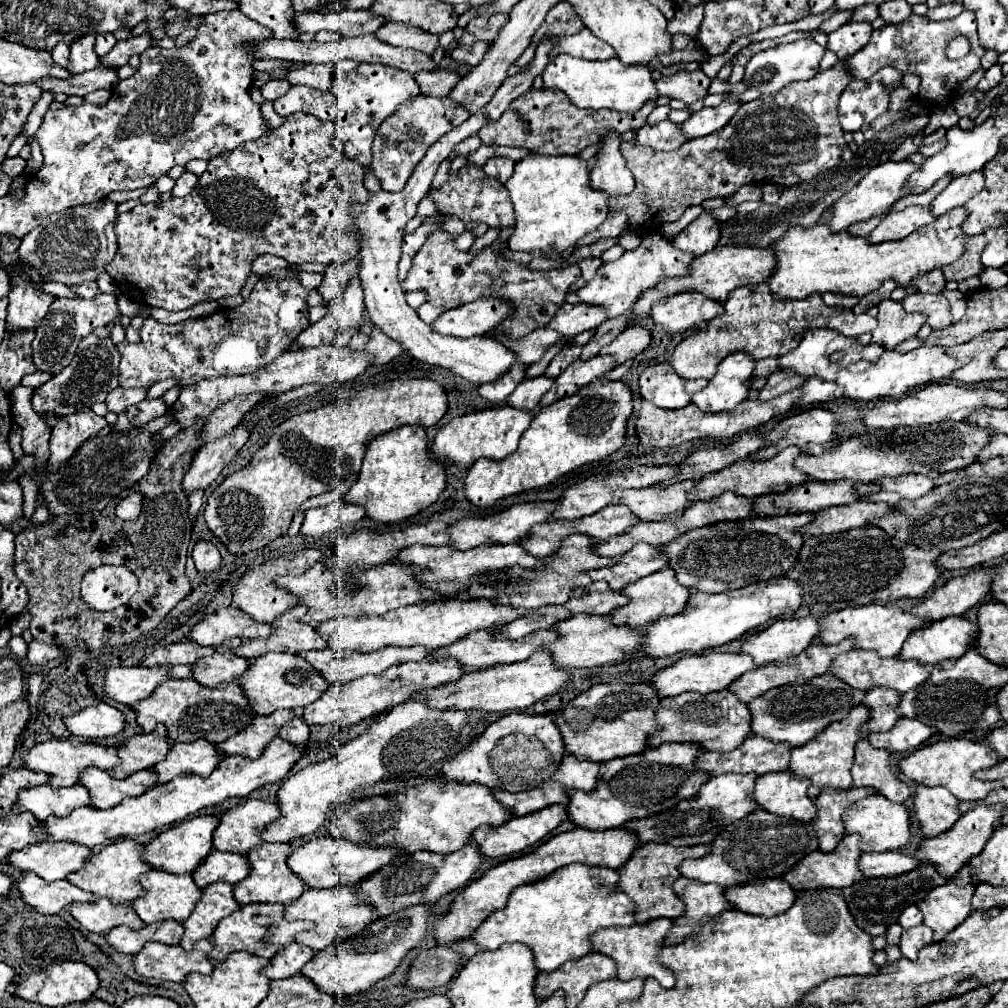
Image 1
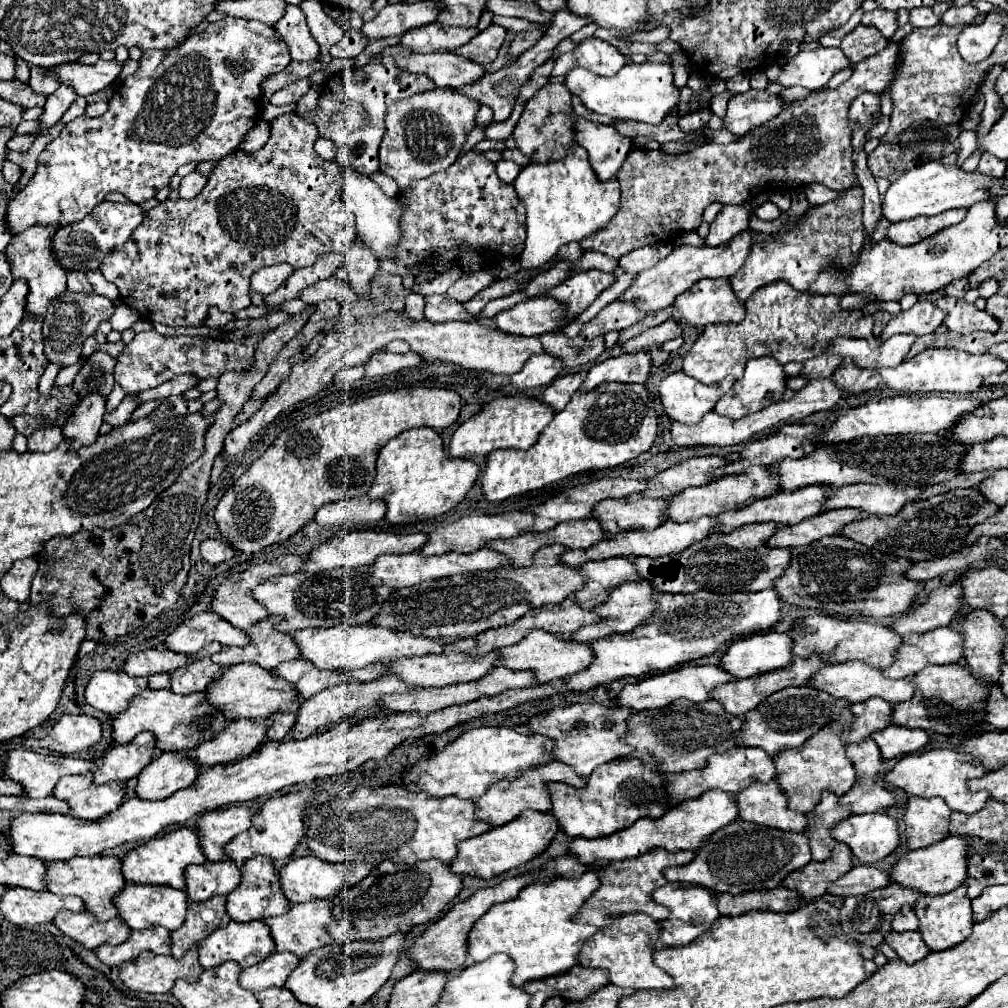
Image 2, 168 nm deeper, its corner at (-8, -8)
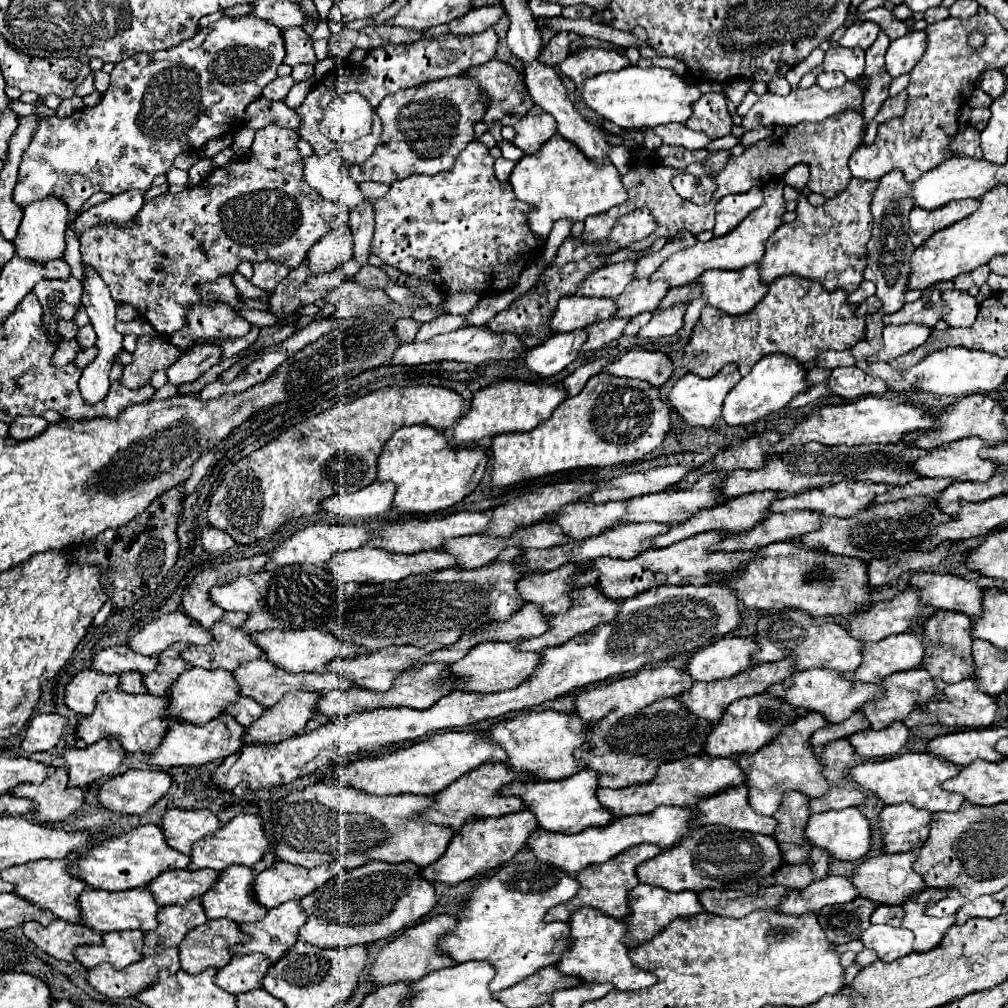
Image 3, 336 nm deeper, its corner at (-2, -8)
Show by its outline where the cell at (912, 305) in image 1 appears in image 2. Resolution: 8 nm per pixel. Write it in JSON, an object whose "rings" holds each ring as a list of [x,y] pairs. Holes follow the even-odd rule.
{"rings":[[[944,296],[938,298],[934,304],[946,312],[944,326],[948,326],[948,330],[952,332],[968,334],[974,330],[988,330],[988,332],[998,330],[998,322],[992,316],[988,316],[984,310],[978,310],[974,304],[968,304],[966,300]]]}

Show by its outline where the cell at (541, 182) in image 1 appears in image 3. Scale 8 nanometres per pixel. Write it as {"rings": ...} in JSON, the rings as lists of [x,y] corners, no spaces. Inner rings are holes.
{"rings":[[[552,136],[534,156],[522,156],[510,174],[510,184],[520,200],[536,206],[536,210],[530,212],[530,228],[540,238],[548,236],[556,220],[586,220],[588,216],[624,204],[628,198],[620,174],[610,160],[596,164],[562,136]]]}

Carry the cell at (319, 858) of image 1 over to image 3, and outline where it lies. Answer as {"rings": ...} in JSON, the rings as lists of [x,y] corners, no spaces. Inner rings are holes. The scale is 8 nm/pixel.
{"rings":[[[274,862],[270,868],[262,870],[260,874],[256,874],[254,878],[254,898],[260,906],[264,908],[274,908],[282,902],[288,902],[288,900],[300,900],[302,896],[310,894],[314,888],[322,886],[326,880],[330,880],[332,876],[340,874],[340,868],[344,870],[344,866],[340,862],[330,862],[330,864],[322,864],[322,866],[316,866],[316,868],[300,868],[300,866],[294,866],[294,864],[288,864],[288,862]]]}

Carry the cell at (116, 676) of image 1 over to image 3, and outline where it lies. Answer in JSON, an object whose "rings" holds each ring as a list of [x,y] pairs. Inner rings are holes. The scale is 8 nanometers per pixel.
{"rings":[[[96,670],[78,672],[64,688],[66,706],[78,716],[88,716],[94,710],[96,696],[118,688],[118,676],[106,676]]]}

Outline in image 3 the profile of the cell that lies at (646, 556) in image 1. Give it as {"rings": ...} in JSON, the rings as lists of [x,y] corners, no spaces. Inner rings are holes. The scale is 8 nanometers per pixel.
{"rings":[[[564,564],[546,574],[524,574],[522,580],[518,580],[518,592],[526,602],[538,604],[546,616],[564,614],[572,606],[568,598],[572,586],[568,584],[568,578],[574,578],[576,572],[576,564]]]}

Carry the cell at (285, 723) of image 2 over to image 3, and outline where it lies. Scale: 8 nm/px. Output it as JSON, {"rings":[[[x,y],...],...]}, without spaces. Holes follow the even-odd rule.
{"rings":[[[240,696],[234,704],[230,704],[230,710],[226,708],[226,714],[234,716],[238,720],[238,724],[242,724],[242,726],[250,726],[262,712],[264,712],[264,708],[246,696]]]}

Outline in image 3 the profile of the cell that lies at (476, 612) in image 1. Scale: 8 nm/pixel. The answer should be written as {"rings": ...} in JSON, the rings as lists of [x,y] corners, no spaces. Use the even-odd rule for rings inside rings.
{"rings":[[[266,630],[258,634],[250,634],[250,640],[262,648],[266,660],[270,660],[276,668],[282,668],[284,672],[290,674],[300,674],[300,672],[324,672],[324,664],[336,656],[356,656],[362,652],[354,644],[342,644],[334,634],[322,632],[322,630]]]}

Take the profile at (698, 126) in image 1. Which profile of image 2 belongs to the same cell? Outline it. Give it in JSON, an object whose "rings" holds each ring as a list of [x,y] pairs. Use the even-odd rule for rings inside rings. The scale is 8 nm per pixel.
{"rings":[[[748,90],[744,94],[736,94],[728,102],[728,112],[722,118],[724,128],[734,136],[742,136],[748,130],[768,122],[774,118],[786,104],[772,94]]]}

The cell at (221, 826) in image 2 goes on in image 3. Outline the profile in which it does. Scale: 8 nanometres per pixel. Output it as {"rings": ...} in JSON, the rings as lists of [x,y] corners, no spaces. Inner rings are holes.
{"rings":[[[170,808],[162,816],[160,828],[170,848],[182,854],[192,852],[192,844],[220,828],[220,820],[210,810],[182,810]]]}

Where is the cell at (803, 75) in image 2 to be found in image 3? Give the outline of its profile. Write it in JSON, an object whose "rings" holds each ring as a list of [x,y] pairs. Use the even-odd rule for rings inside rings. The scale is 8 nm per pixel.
{"rings":[[[830,48],[826,52],[822,70],[834,72],[840,70],[846,74],[848,80],[858,80],[864,72],[864,50],[862,48]]]}

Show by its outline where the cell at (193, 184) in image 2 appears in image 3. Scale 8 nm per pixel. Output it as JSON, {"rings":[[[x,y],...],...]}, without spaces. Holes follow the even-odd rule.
{"rings":[[[200,158],[200,160],[188,170],[188,174],[190,174],[190,184],[188,184],[188,186],[200,184],[206,176],[210,176],[210,172],[214,172],[214,168],[216,168],[216,164],[214,164],[212,158]]]}

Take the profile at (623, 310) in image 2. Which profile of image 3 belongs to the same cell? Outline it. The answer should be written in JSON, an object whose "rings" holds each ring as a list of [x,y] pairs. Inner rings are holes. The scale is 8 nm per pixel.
{"rings":[[[632,280],[626,290],[616,298],[618,312],[616,318],[634,318],[646,310],[654,312],[662,302],[662,296],[670,290],[670,284],[662,284],[662,280]]]}

